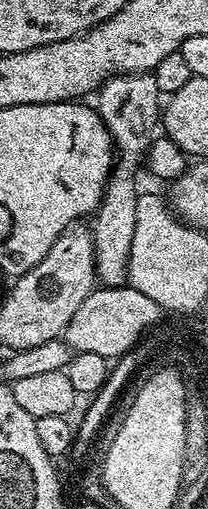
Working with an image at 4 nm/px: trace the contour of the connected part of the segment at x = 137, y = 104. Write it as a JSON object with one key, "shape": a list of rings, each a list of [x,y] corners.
{"shape":[[[120,73],[99,86],[98,97],[97,112],[109,131],[117,156],[99,208],[93,214],[95,275],[104,286],[114,287],[127,285],[129,281],[127,272],[131,266],[133,231],[137,228],[137,199],[140,194],[140,190],[135,189],[135,172],[139,165],[141,169],[144,164],[147,151],[161,125],[161,94],[151,73]]]}

